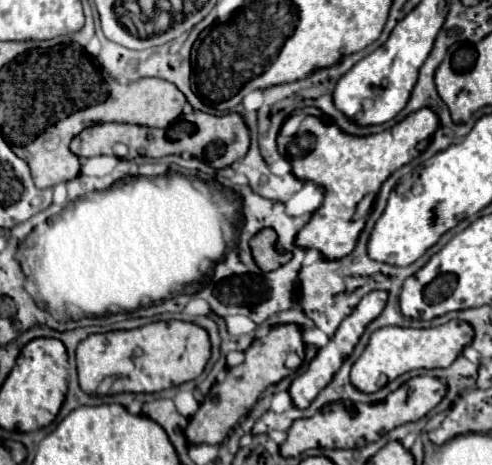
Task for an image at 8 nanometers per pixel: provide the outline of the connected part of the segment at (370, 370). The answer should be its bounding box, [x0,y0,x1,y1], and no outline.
[351,319,473,393]

